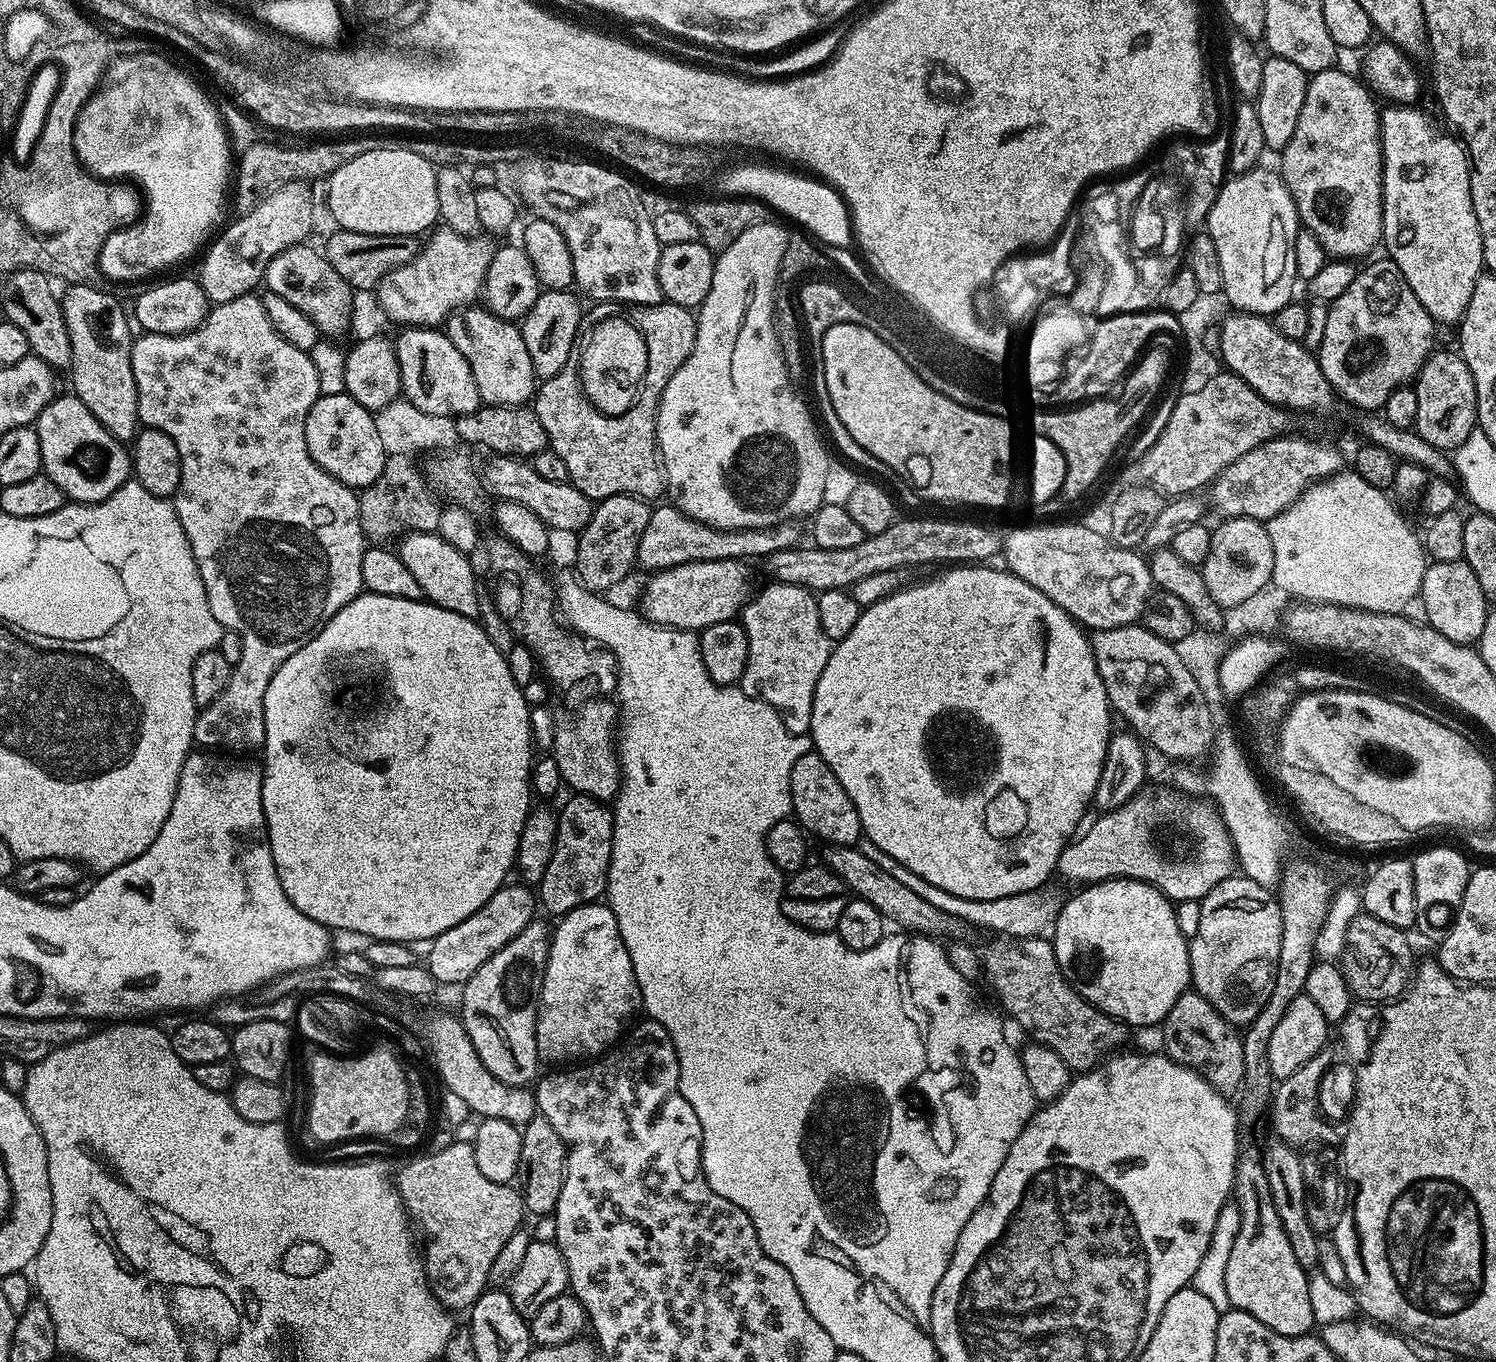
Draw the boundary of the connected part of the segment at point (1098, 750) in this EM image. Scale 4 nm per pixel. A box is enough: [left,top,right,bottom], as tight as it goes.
[810,566,1114,900]

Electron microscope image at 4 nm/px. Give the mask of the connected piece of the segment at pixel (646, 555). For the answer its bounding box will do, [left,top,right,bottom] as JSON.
[636,503,801,570]

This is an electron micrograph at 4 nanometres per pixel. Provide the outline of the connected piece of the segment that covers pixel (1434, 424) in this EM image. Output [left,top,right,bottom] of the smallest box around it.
[1414,351,1478,450]

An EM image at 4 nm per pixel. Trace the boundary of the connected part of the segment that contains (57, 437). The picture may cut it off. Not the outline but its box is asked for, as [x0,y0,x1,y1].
[34,394,132,504]

